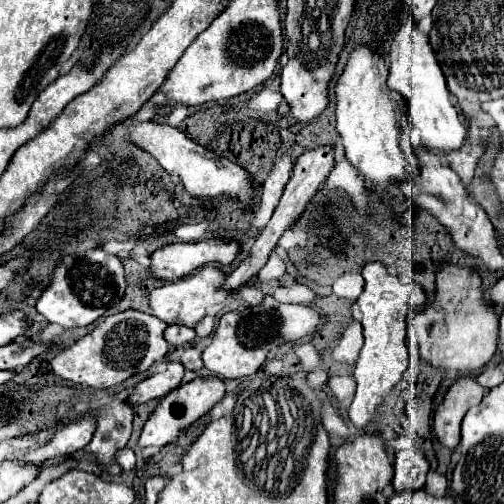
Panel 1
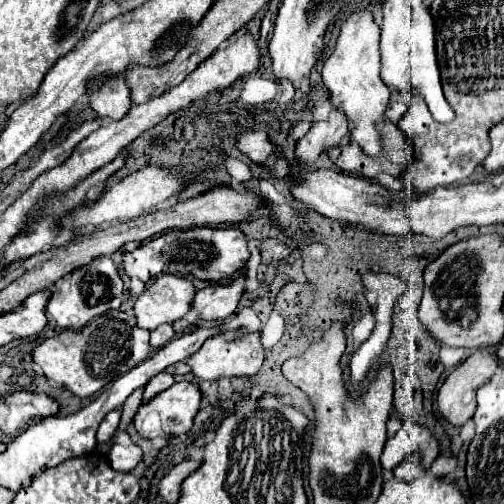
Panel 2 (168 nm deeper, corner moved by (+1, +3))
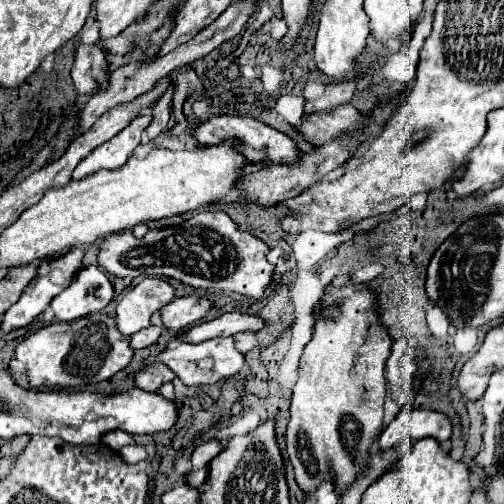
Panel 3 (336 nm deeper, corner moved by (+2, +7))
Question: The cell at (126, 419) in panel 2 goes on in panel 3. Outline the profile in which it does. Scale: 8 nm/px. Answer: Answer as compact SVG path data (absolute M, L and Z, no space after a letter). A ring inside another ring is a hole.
M155 360L147 368L135 374L135 388L145 390L145 392L157 392L163 382L171 382L175 378L175 372L167 368L163 362Z

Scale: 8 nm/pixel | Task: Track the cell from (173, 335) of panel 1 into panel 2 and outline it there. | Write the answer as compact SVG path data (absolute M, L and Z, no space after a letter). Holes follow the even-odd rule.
M162 324L160 328L150 332L150 346L152 348L162 348L164 344L168 344L174 338L174 328L170 324Z

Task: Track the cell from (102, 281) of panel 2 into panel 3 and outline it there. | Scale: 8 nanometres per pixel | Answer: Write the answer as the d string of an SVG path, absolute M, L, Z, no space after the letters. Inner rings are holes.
M99 266L81 268L73 282L53 298L51 310L59 322L73 322L81 316L103 310L113 298L113 284Z

